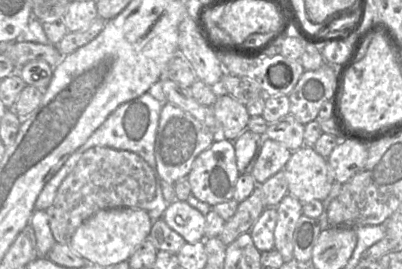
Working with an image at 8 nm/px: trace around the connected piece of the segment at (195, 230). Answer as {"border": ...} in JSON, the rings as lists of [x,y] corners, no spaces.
{"border":[[[175,201],[168,205],[162,219],[189,243],[205,241],[206,216],[190,206],[186,201]]]}

